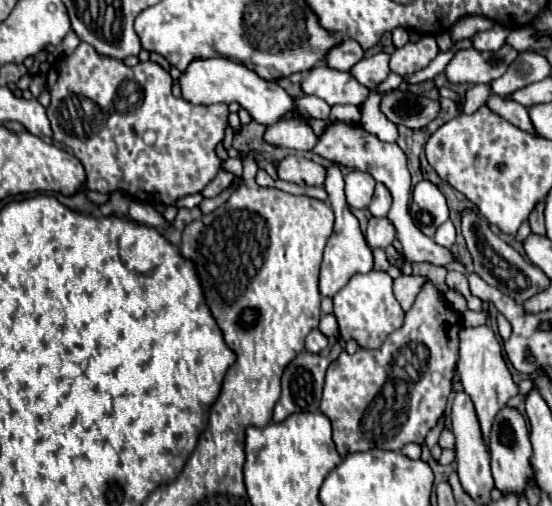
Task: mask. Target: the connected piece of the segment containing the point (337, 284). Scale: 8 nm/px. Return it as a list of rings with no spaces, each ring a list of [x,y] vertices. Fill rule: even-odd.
[[[329,164],[327,168],[327,176],[325,176],[325,192],[329,196],[329,204],[335,212],[335,230],[325,246],[325,254],[323,254],[323,264],[321,264],[321,276],[319,276],[319,292],[321,296],[329,296],[333,298],[355,274],[367,274],[373,268],[373,254],[363,238],[363,232],[359,228],[357,218],[351,214],[347,200],[345,200],[345,182],[343,182],[343,174],[339,170],[337,164]]]

